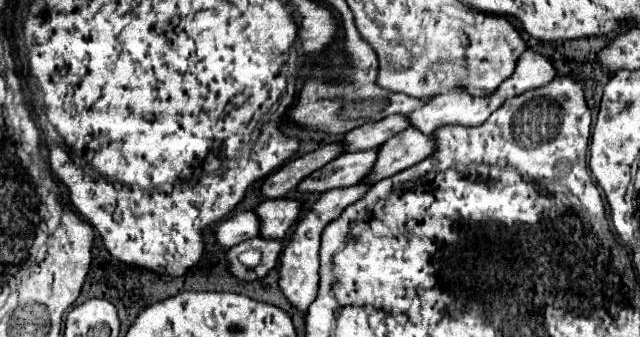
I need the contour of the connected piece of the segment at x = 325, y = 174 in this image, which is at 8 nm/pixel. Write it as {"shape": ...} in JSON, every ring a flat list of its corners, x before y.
{"shape":[[364,150,364,152,354,152,354,154,342,154,340,158,334,158,328,162,328,166,322,166,316,170,316,174,310,174,300,182,296,188,300,194,312,194,312,192,328,192,334,188,344,188,344,186,354,186,358,184,372,168,376,160,376,150]]}

